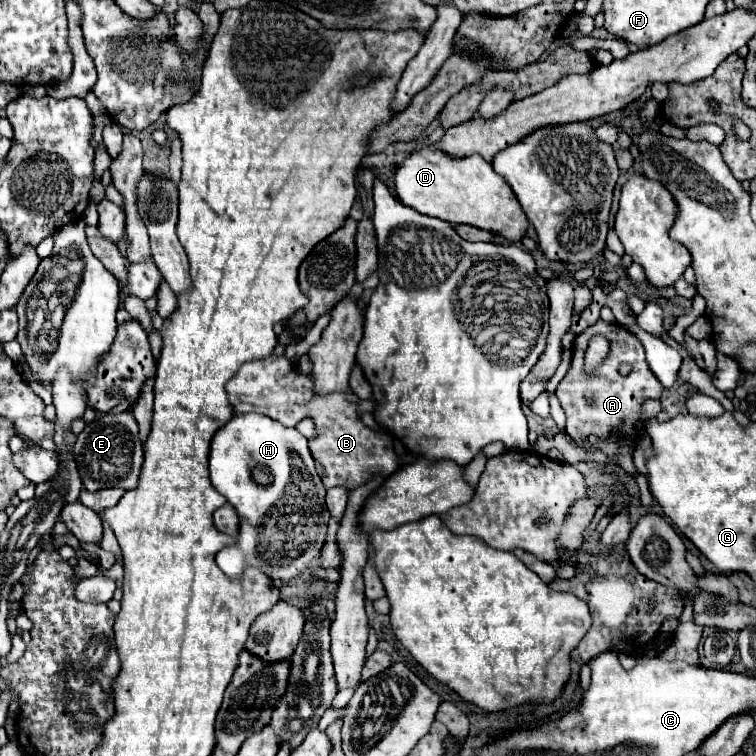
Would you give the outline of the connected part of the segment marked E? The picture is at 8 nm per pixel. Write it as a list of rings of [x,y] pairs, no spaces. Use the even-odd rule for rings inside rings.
[[[132,411],[122,413],[106,413],[94,419],[84,431],[78,435],[74,445],[74,459],[80,469],[80,477],[86,491],[100,491],[108,487],[134,489],[138,483],[140,467],[142,467],[142,441],[138,437],[138,423]]]

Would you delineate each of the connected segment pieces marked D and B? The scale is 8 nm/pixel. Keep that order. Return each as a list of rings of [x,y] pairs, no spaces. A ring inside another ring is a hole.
[[[430,145],[408,155],[404,163],[396,167],[394,179],[398,199],[418,213],[448,221],[450,225],[468,223],[494,235],[504,235],[508,243],[518,243],[526,235],[524,211],[514,191],[480,155],[452,159]]]
[[[268,355],[264,359],[244,363],[238,373],[226,383],[226,393],[236,415],[256,411],[290,427],[310,417],[316,431],[308,445],[314,461],[322,465],[322,481],[326,489],[342,485],[352,491],[356,487],[362,487],[376,475],[388,477],[398,469],[398,457],[392,437],[362,423],[358,415],[360,399],[350,389],[346,393],[330,393],[324,397],[316,395],[312,375],[302,375],[296,369],[296,363],[286,359],[286,355]]]

